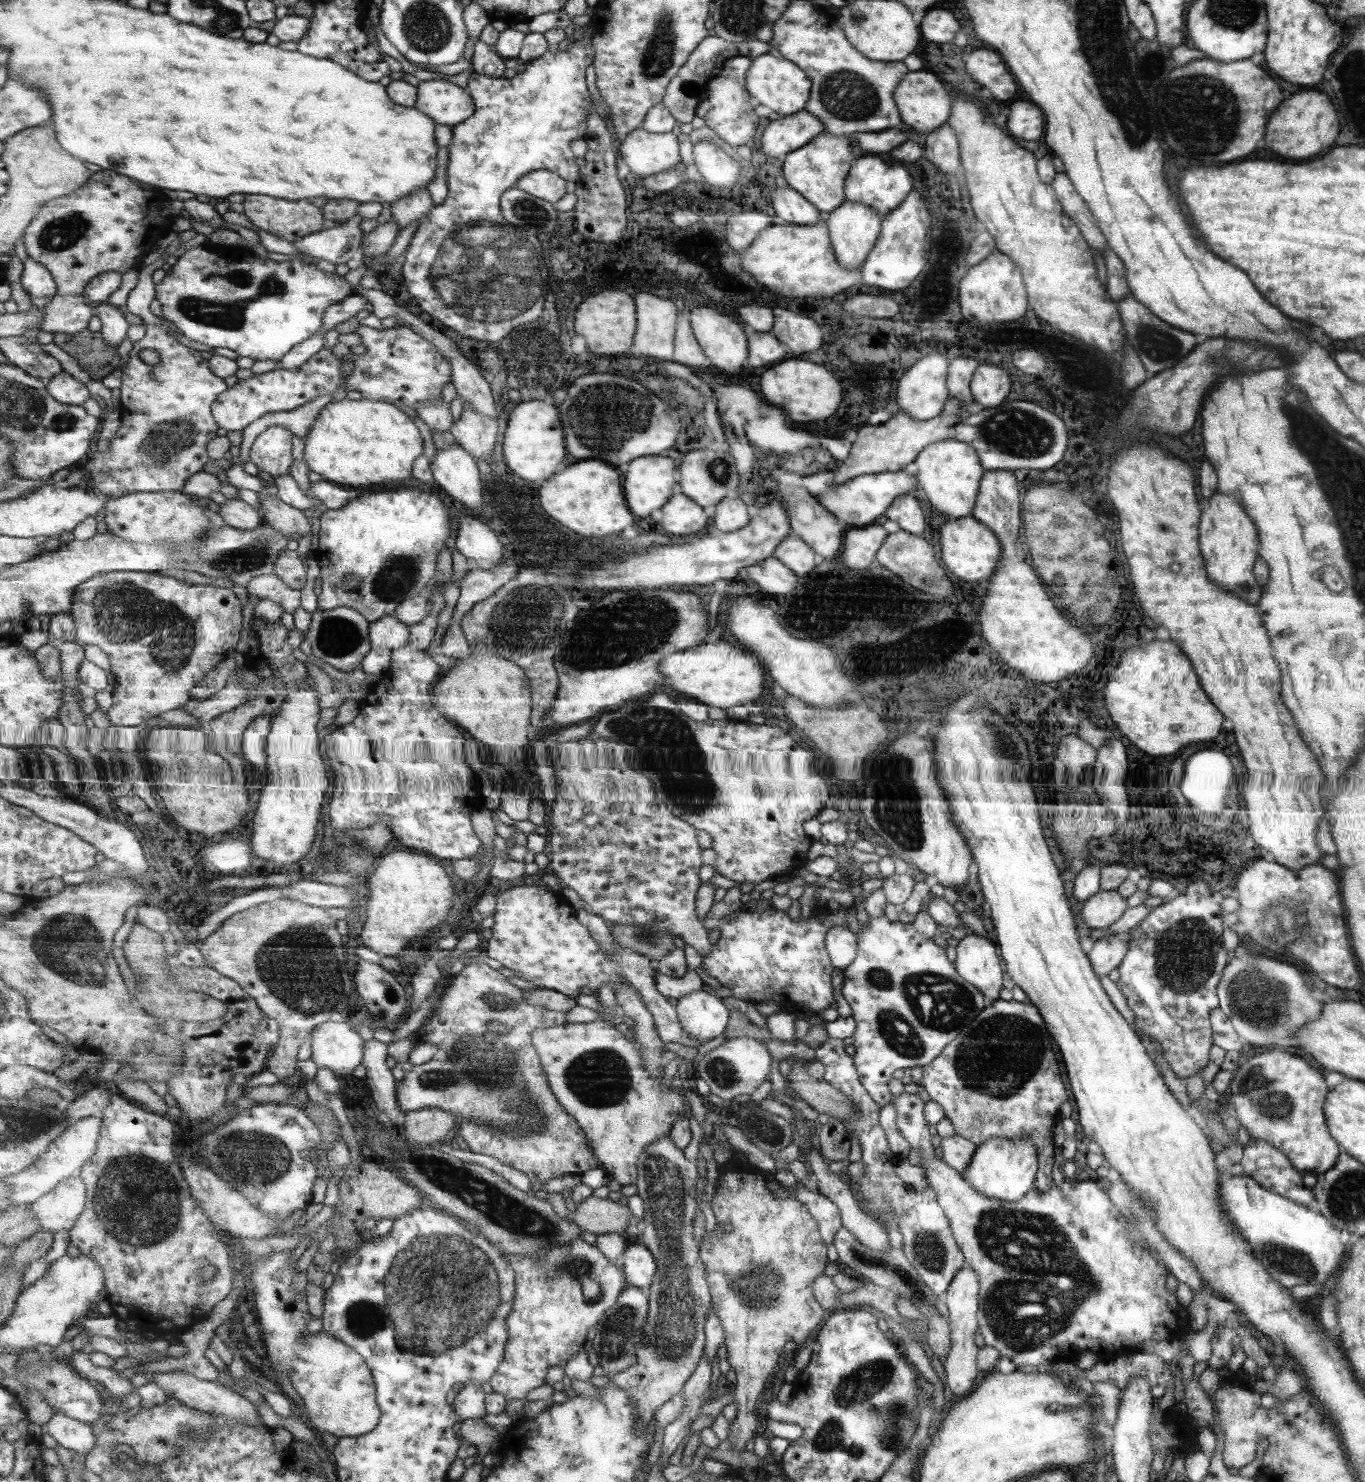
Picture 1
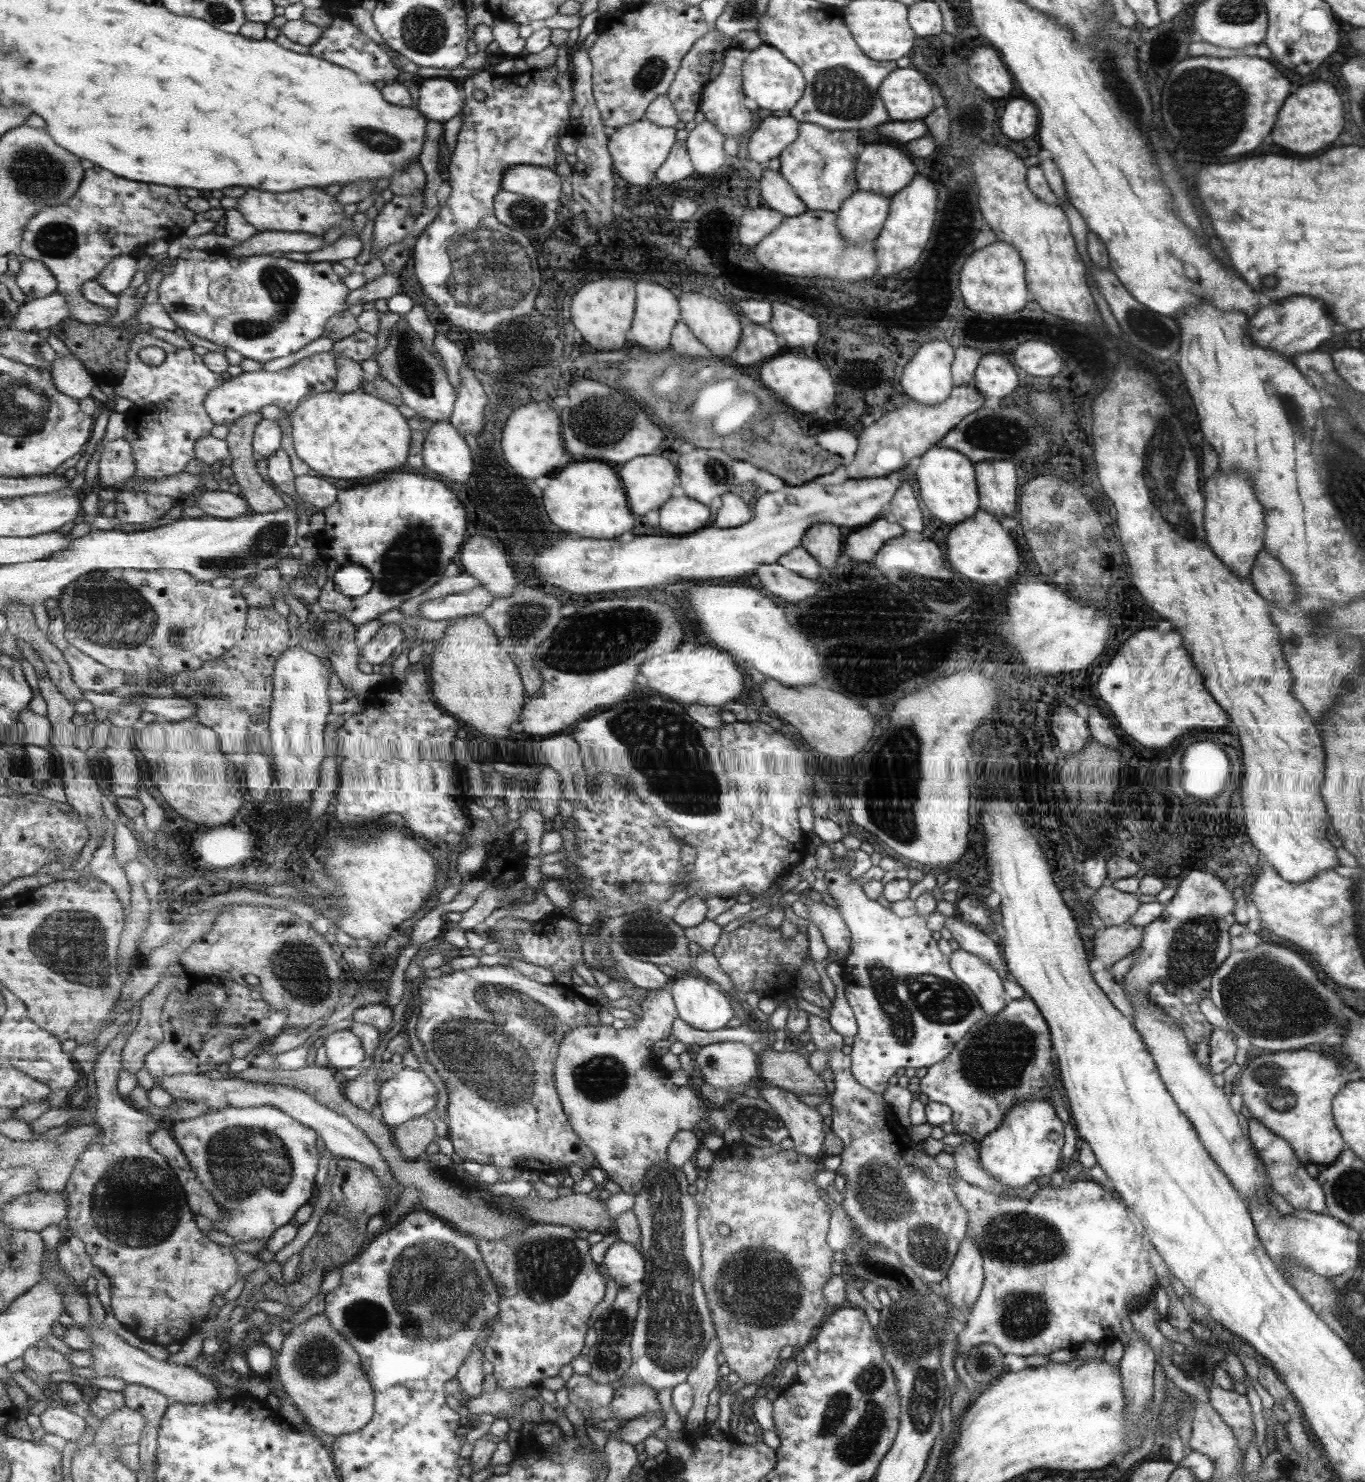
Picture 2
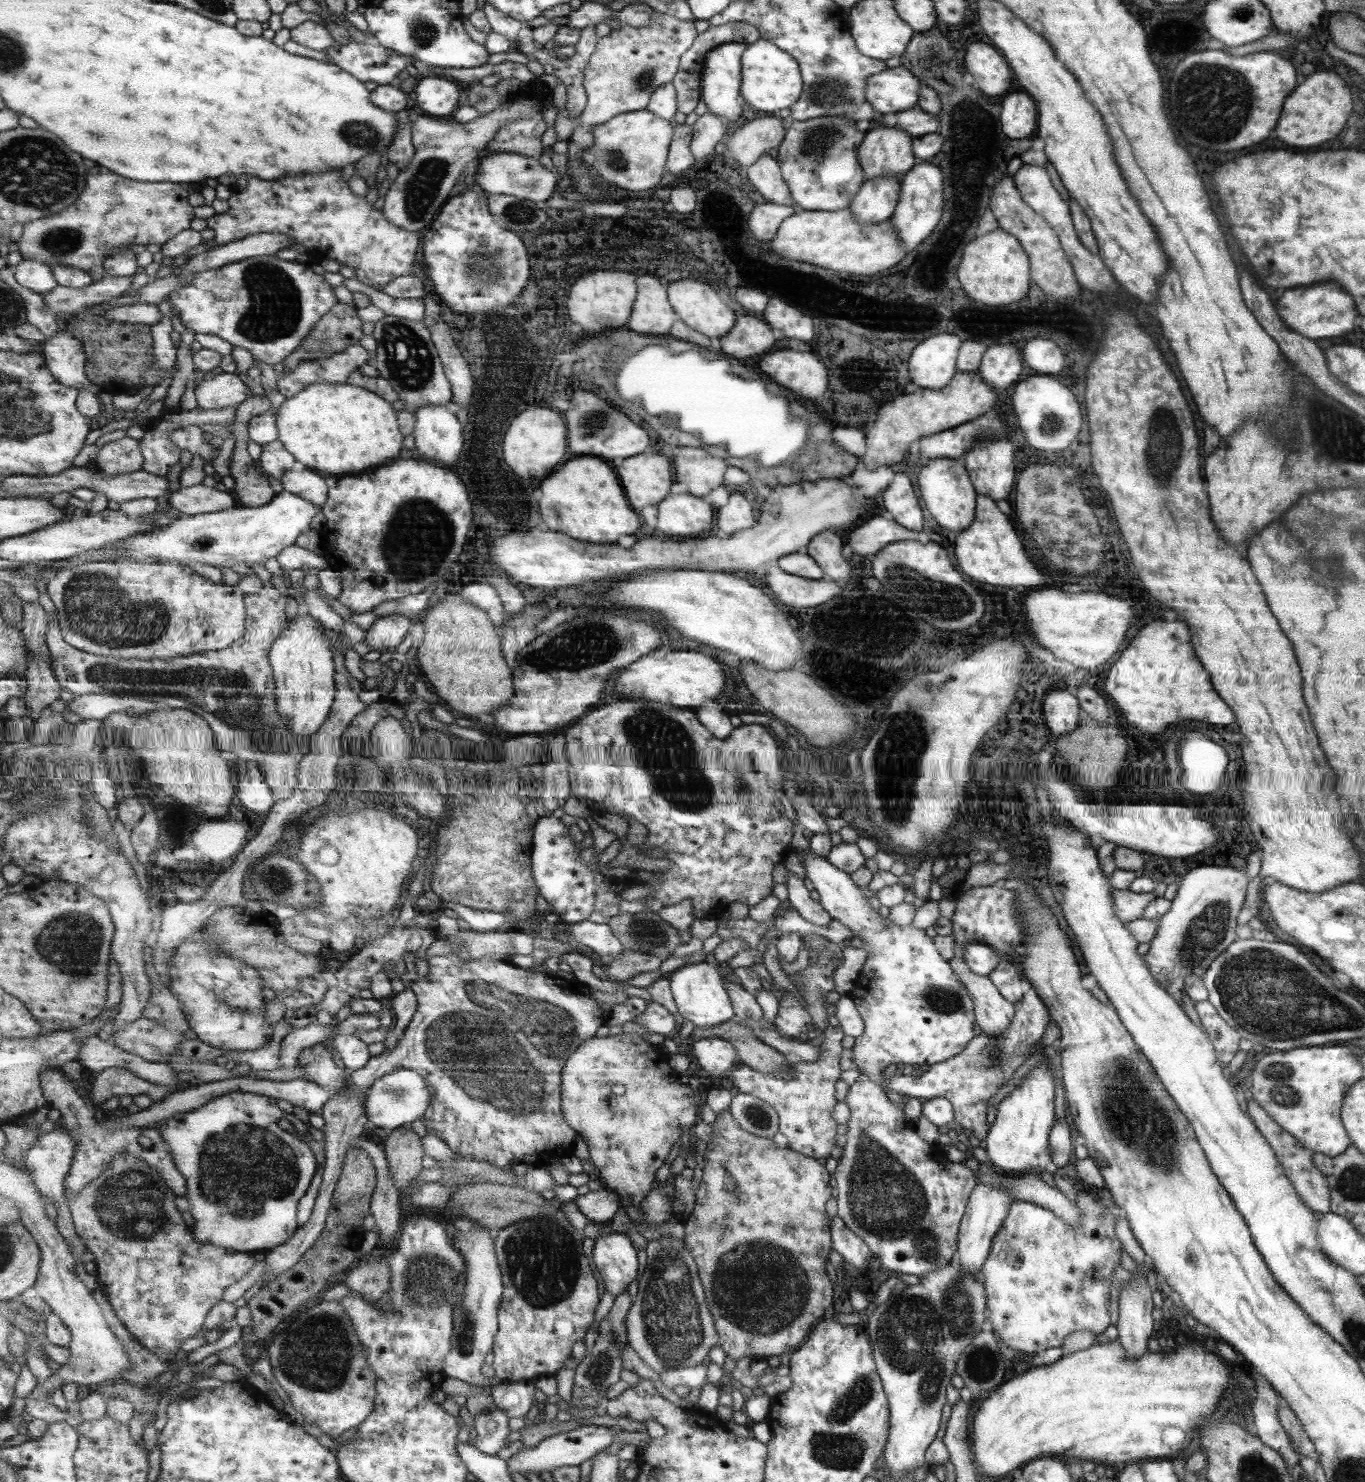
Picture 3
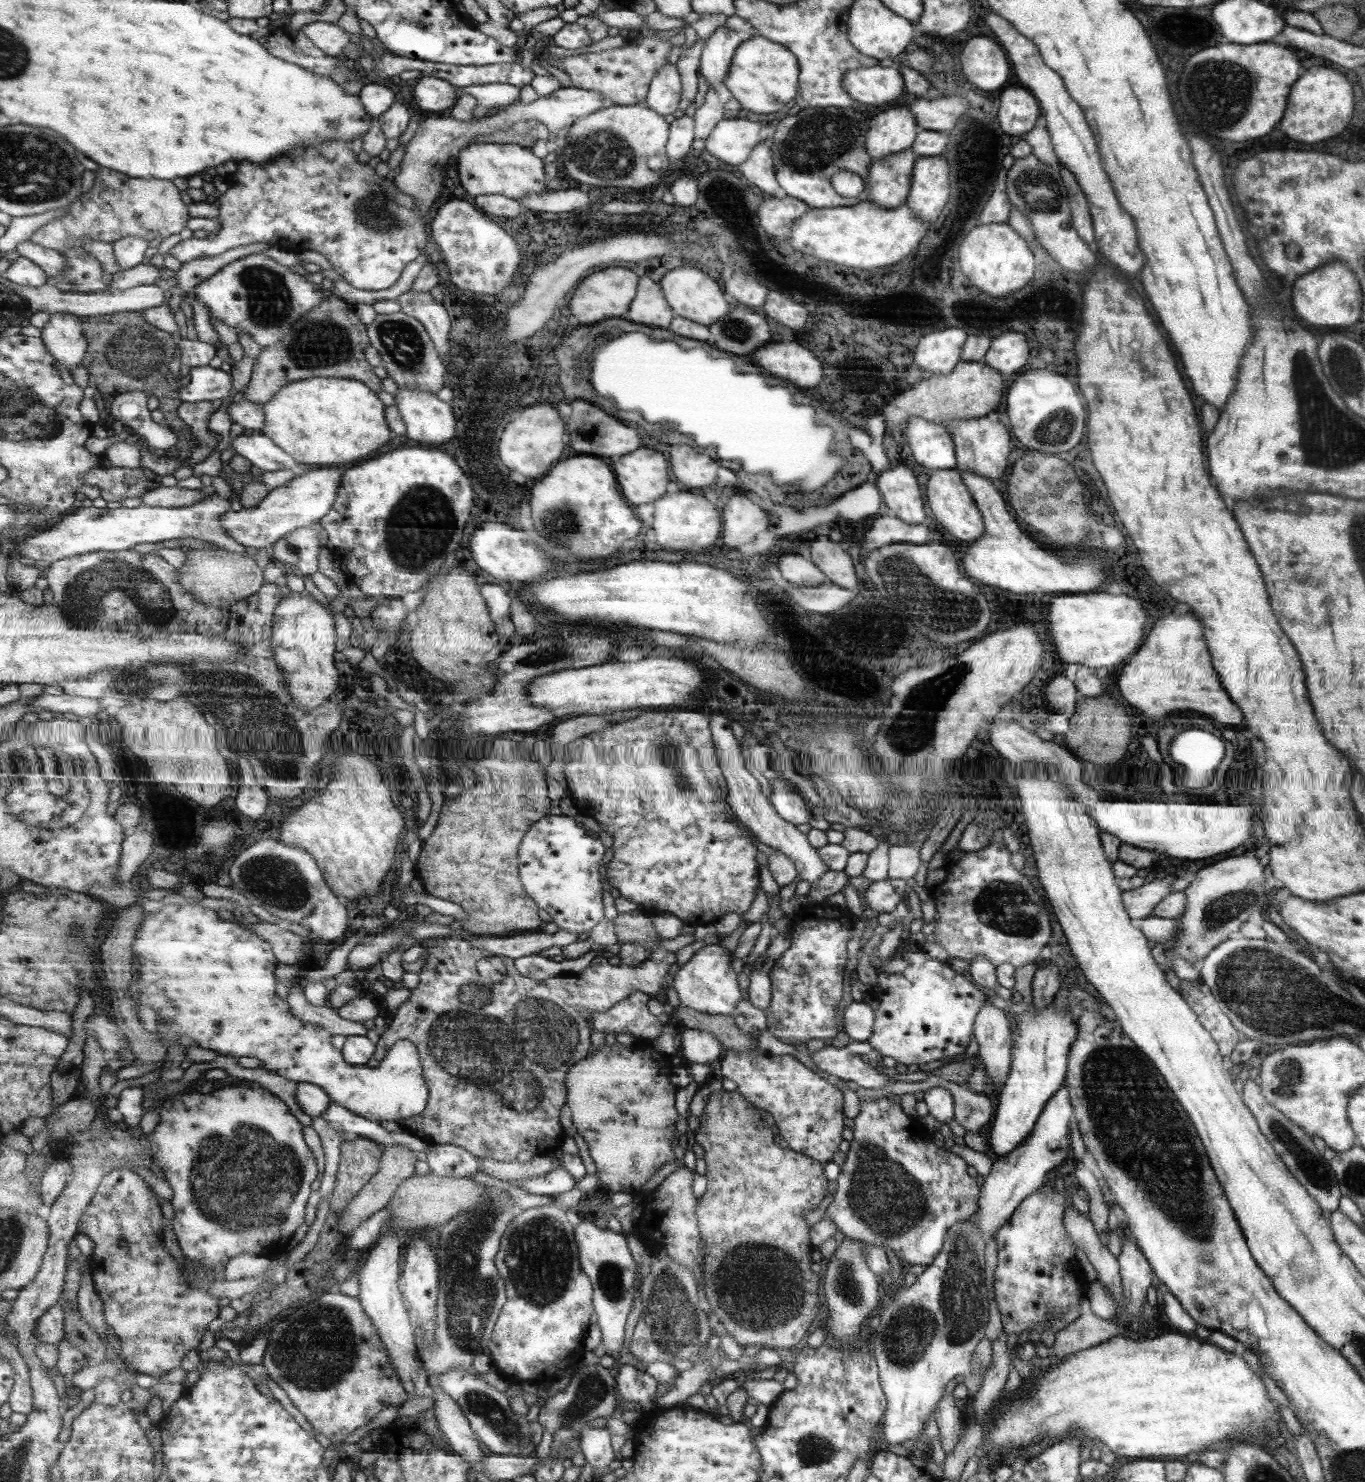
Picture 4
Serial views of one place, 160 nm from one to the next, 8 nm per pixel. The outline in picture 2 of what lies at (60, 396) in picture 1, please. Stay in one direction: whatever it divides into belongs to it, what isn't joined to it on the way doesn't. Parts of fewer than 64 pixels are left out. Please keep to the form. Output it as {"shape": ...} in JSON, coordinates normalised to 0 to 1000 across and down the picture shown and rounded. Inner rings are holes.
{"shape":[[[43,240],[39,244],[37,249],[40,260],[52,269],[60,271],[67,268],[70,260],[73,260],[73,258],[57,241]]]}

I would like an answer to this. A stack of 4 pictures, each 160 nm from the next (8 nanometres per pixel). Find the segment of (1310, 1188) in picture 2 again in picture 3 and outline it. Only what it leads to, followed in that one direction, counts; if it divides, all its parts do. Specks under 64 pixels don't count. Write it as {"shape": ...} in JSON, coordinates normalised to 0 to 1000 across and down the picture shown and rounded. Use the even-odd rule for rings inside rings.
{"shape":[[[914,740],[911,740],[911,743],[914,752],[916,752],[916,754],[919,754],[919,759],[922,760],[922,763],[925,766],[925,768],[928,768],[928,771],[931,771],[931,773],[934,773],[933,779],[937,779],[937,784],[940,784],[939,789],[943,789],[942,794],[946,795],[946,800],[948,800],[949,804],[950,804],[952,808],[954,809],[961,817],[965,817],[967,819],[973,818],[974,816],[974,800],[972,798],[971,793],[963,786],[962,778],[958,776],[948,766],[940,762],[939,760],[925,749],[925,747],[922,746],[922,744],[919,744],[919,742]]]}

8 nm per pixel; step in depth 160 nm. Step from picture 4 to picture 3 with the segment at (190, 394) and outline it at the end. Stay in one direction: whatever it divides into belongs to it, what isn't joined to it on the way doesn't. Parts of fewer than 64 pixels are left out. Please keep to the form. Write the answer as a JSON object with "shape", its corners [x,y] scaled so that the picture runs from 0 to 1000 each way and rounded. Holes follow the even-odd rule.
{"shape":[[[151,252],[151,254],[143,261],[145,275],[149,277],[162,277],[168,275],[174,276],[185,267],[172,252]]]}

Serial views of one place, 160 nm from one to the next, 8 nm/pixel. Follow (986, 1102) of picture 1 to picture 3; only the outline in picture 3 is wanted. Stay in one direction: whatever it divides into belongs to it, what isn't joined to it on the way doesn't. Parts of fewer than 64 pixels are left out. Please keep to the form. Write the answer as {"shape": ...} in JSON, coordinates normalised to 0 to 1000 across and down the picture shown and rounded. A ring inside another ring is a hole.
{"shape":[[[755,667],[749,671],[749,674],[743,677],[743,686],[741,688],[738,696],[730,701],[726,699],[717,698],[710,702],[705,710],[693,716],[683,718],[679,723],[673,727],[667,725],[648,726],[647,721],[645,722],[642,731],[648,731],[648,734],[655,735],[666,742],[678,741],[678,742],[692,741],[694,742],[699,748],[699,756],[705,761],[710,761],[714,767],[719,769],[722,768],[724,761],[722,759],[722,748],[724,741],[726,741],[735,733],[745,719],[751,715],[750,711],[754,705],[763,700],[769,682],[766,677],[761,671]]]}

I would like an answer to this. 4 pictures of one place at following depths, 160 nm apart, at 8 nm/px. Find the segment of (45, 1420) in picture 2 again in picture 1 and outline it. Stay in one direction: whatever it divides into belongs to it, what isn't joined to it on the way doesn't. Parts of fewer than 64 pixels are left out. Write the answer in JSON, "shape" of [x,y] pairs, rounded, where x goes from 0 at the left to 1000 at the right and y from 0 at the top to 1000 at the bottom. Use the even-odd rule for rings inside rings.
{"shape":[[[40,953],[32,964],[47,976],[64,981],[70,977],[72,965],[65,960],[52,957],[48,953]]]}

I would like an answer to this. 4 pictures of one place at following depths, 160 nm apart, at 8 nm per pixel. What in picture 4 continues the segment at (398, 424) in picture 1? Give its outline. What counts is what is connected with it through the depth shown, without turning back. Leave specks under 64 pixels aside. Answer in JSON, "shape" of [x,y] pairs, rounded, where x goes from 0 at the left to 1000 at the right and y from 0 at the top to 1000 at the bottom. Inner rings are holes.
{"shape":[[[231,254],[212,258],[193,274],[195,287],[192,292],[222,313],[242,315],[270,310],[272,305],[276,305],[286,297],[282,273],[262,256]]]}

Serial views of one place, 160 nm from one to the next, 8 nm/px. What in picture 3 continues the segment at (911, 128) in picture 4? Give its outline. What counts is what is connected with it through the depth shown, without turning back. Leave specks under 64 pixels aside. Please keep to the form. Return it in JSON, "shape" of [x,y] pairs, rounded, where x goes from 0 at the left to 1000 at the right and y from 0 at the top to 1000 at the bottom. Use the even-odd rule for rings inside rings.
{"shape":[[[657,84],[635,88],[629,100],[634,121],[657,119],[666,116],[669,109],[668,92]]]}

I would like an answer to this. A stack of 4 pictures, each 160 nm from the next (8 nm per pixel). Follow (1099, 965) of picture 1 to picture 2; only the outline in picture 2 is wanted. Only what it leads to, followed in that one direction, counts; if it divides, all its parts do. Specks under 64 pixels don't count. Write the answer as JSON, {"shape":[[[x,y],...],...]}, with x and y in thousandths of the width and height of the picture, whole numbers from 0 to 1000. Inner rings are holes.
{"shape":[[[828,621],[823,622],[822,624],[804,626],[801,629],[801,638],[801,644],[801,646],[805,646],[809,649],[812,654],[816,649],[818,649],[821,646],[823,646],[827,642],[832,641],[837,634],[837,626],[830,625]]]}

